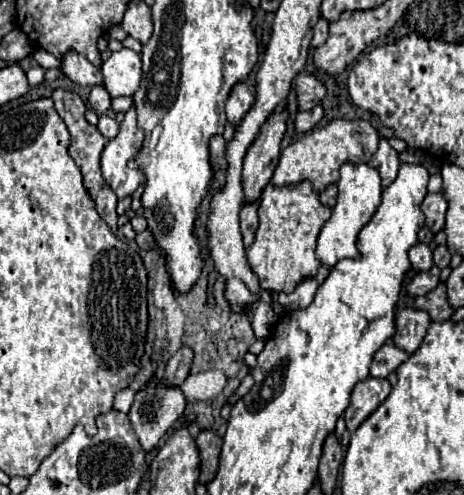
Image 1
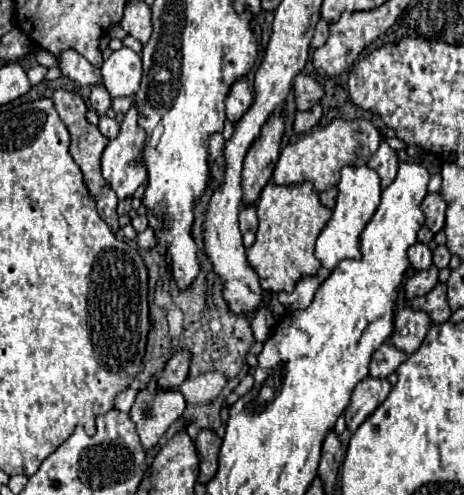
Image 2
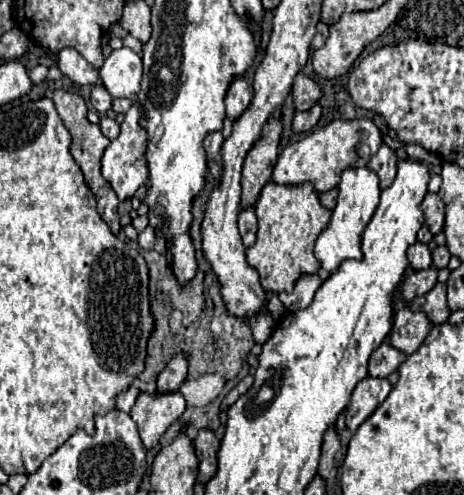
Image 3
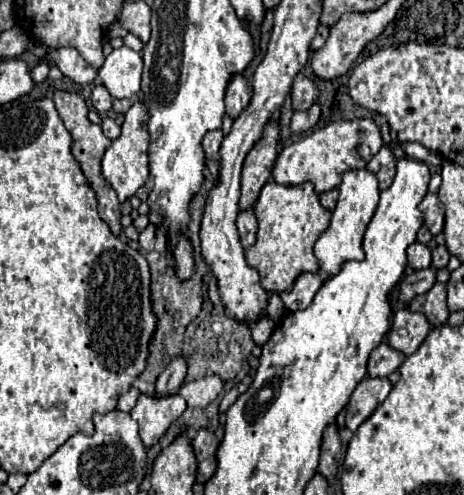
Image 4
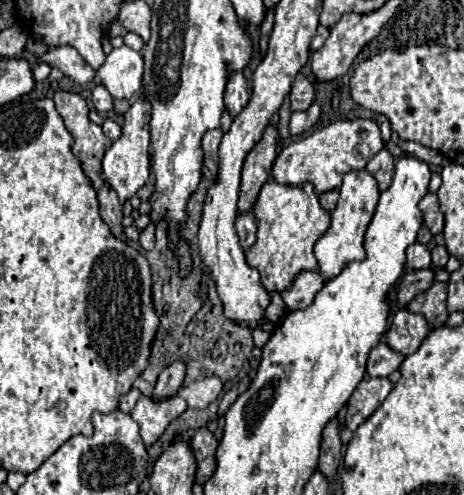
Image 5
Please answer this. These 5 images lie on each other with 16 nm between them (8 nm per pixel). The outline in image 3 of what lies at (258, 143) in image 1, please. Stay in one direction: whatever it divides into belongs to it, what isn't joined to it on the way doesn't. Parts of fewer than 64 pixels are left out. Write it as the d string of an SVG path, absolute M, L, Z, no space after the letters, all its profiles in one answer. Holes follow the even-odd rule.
M270 118L262 130L262 138L252 146L242 168L242 198L240 208L250 208L256 204L260 190L272 176L272 168L278 156L282 122L280 118Z

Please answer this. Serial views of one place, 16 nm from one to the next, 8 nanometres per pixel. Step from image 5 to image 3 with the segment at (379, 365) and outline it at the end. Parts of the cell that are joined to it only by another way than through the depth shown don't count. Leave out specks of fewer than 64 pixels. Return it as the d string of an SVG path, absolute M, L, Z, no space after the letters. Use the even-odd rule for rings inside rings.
M382 342L370 356L368 362L368 374L372 378L386 378L388 374L396 372L398 366L406 360L406 354L392 348L388 342Z

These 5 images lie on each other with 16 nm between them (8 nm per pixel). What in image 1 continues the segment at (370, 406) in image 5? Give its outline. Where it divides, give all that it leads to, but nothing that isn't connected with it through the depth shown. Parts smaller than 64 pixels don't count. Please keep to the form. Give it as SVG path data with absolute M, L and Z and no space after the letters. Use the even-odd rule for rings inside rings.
M366 378L356 384L350 406L344 412L346 428L354 432L390 394L390 382L382 378Z

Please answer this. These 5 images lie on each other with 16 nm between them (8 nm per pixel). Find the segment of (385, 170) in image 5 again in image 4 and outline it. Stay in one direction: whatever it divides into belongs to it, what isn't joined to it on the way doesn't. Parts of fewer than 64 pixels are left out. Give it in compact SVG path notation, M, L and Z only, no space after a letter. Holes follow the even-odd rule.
M382 146L382 150L366 164L366 168L378 178L380 190L386 190L392 184L392 180L394 180L396 158L394 158L394 154L386 146Z

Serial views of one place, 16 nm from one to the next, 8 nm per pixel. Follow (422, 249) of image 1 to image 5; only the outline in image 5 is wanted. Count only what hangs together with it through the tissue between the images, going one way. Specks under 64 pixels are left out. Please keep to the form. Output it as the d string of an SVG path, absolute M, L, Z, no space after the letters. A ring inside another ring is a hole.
M414 242L414 244L410 244L406 248L406 266L408 268L414 268L414 270L430 268L430 264L432 264L430 262L430 252L428 252L428 248L424 244Z

